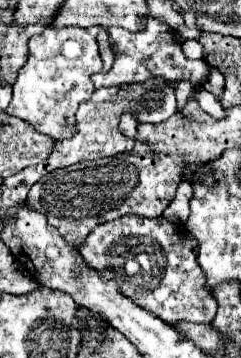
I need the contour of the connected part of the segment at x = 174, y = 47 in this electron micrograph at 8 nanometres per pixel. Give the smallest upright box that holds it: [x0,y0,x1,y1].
[93,16,207,88]

